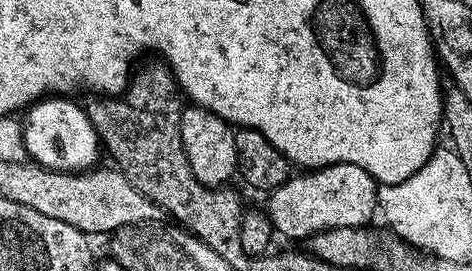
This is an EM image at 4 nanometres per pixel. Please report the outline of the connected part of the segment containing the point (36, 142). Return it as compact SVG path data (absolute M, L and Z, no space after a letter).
M45 96L27 107L22 118L24 149L27 157L47 170L79 172L93 169L102 158L102 143L90 124L83 105L68 96Z

